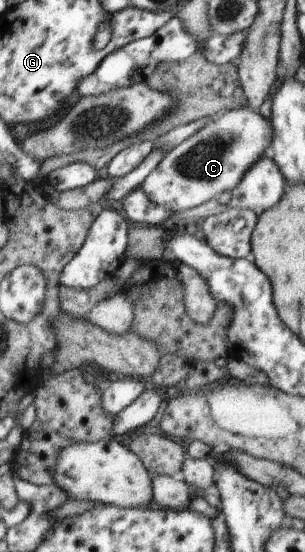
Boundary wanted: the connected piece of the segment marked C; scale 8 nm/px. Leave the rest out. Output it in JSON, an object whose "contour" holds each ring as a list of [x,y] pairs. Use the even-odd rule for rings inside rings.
{"contour":[[[248,106],[225,111],[167,153],[142,188],[151,202],[172,213],[217,198],[221,192],[235,188],[243,174],[266,153],[270,147],[270,129],[270,120]]]}

